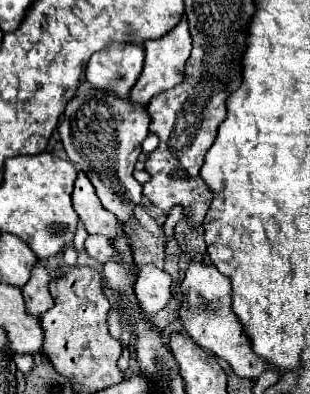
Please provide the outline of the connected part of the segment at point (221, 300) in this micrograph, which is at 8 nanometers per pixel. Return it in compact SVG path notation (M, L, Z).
M194 258L194 260L190 260L190 264L186 268L186 276L184 276L184 282L180 284L180 290L182 290L182 304L180 304L178 314L180 314L184 332L200 348L208 350L214 356L224 358L236 370L238 376L258 378L260 372L264 372L268 368L268 364L264 364L264 360L260 360L252 352L248 338L242 334L238 316L230 308L230 298L232 298L230 278L220 274L214 264Z

